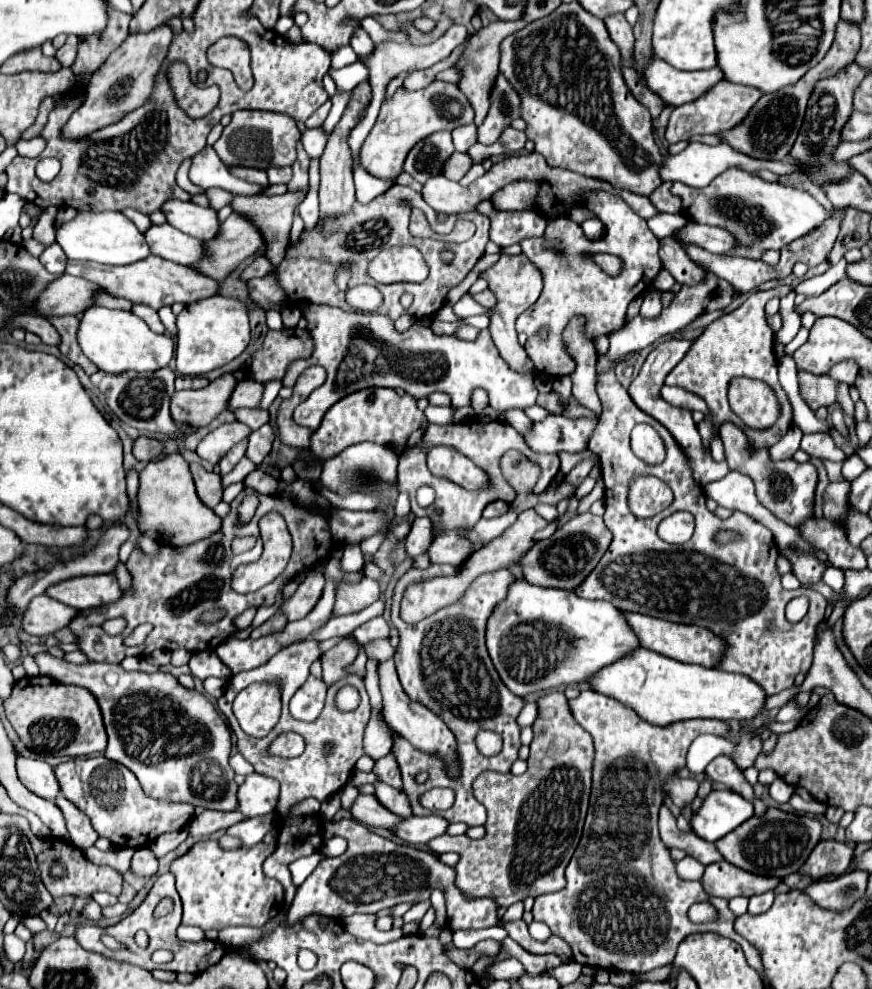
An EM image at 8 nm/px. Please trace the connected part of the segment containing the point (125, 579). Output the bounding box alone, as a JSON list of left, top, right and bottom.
[113,561,131,591]

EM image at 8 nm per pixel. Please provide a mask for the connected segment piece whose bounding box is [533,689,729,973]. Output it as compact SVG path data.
M591 689L581 691L579 697L569 699L567 703L575 721L587 733L591 733L595 743L591 799L583 837L565 871L567 885L557 893L537 897L533 905L533 919L547 923L551 933L567 939L575 953L575 961L581 965L629 973L663 967L675 959L677 945L683 941L683 937L711 931L711 923L689 921L689 907L693 903L707 901L707 893L699 881L683 881L677 877L669 849L659 839L657 813L663 803L661 783L665 781L665 775L677 773L677 769L685 765L687 749L695 737L703 733L723 737L729 733L729 727L717 719L691 719L657 727L643 721L635 711L627 709L619 701L607 695L599 695Z

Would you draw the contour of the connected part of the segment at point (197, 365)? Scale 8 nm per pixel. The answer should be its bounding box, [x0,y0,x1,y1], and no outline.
[177,297,249,375]

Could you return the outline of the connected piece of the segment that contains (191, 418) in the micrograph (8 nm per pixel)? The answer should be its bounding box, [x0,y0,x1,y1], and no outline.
[171,373,235,431]

